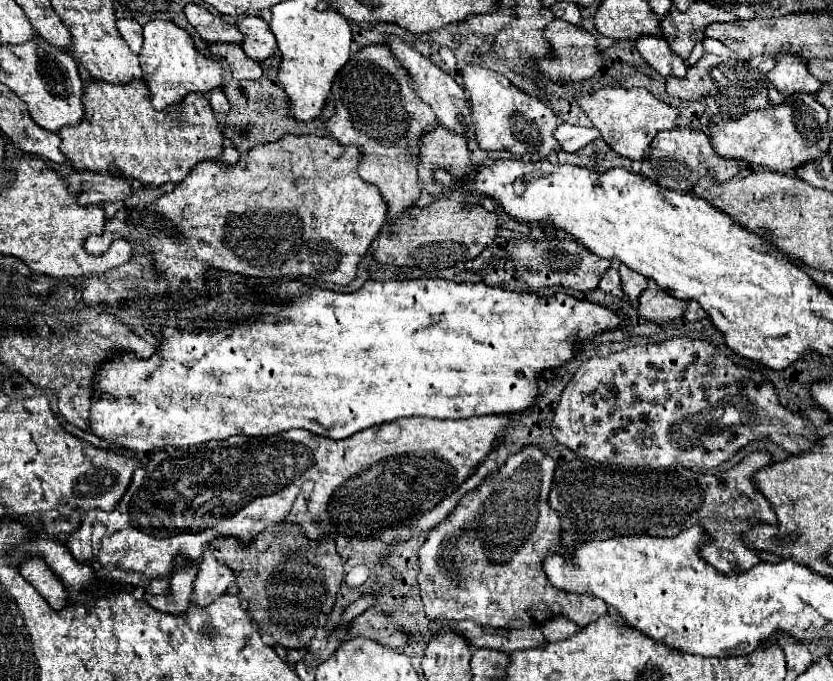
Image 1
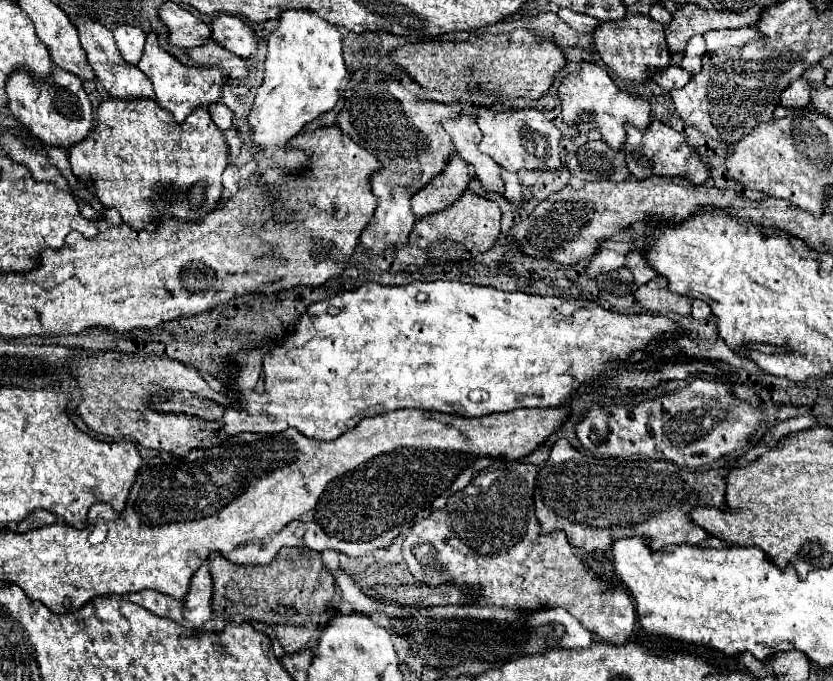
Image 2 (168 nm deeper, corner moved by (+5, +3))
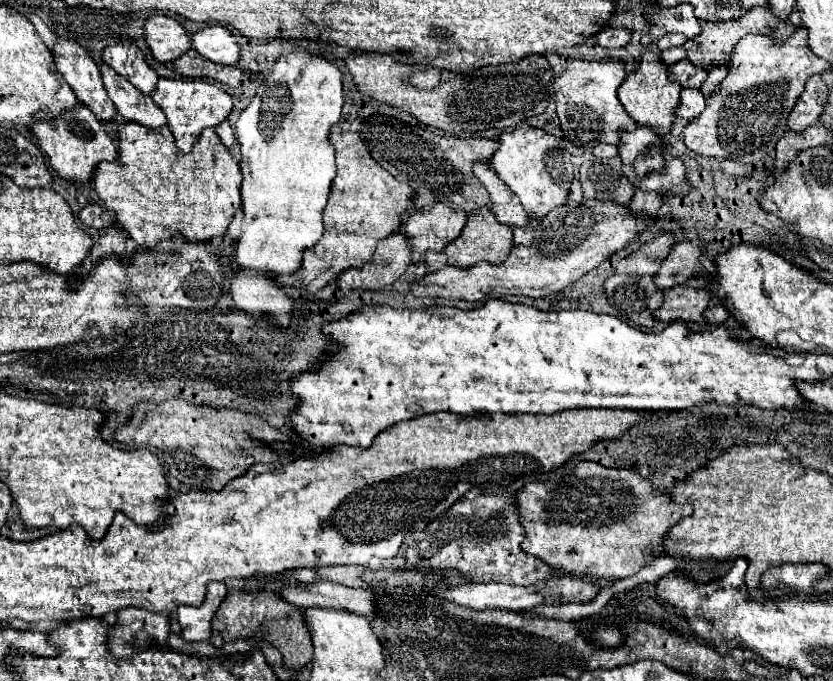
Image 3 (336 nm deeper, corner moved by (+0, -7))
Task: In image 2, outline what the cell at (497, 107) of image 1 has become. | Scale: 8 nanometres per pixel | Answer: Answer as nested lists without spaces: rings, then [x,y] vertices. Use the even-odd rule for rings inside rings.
[[[479,108],[477,124],[483,132],[479,142],[479,150],[491,156],[501,168],[509,172],[519,170],[557,170],[561,168],[559,158],[559,130],[543,116],[543,112],[535,108],[527,110],[509,110],[509,112],[493,112],[489,108]]]

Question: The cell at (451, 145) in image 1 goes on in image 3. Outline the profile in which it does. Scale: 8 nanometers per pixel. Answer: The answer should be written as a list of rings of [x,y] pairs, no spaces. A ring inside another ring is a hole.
[[[432,204],[410,214],[404,224],[412,248],[420,254],[426,250],[442,250],[450,240],[458,238],[466,224],[466,212],[452,210],[450,206]]]

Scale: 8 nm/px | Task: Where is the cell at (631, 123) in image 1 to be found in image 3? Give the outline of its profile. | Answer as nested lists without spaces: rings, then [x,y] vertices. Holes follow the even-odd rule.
[[[572,60],[568,68],[554,82],[554,100],[556,114],[560,118],[560,128],[564,138],[576,146],[596,146],[598,140],[618,146],[620,130],[634,130],[638,124],[626,116],[624,106],[620,104],[616,90],[626,78],[626,70],[618,62],[586,62]]]

